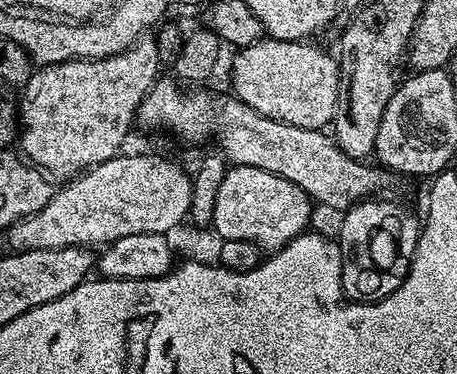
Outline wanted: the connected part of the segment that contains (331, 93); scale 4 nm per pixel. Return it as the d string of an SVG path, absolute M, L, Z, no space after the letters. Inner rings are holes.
M262 39L255 42L253 45L248 45L245 49L237 49L235 55L237 58L233 61L233 89L232 92L243 103L247 103L247 107L251 107L255 111L259 111L259 115L267 115L267 119L275 119L279 123L287 123L289 126L307 127L308 129L321 129L327 126L334 120L339 106L337 101L341 99L341 89L339 93L339 67L338 60L334 59L325 51L309 45L313 43L299 41L275 41L272 39Z

